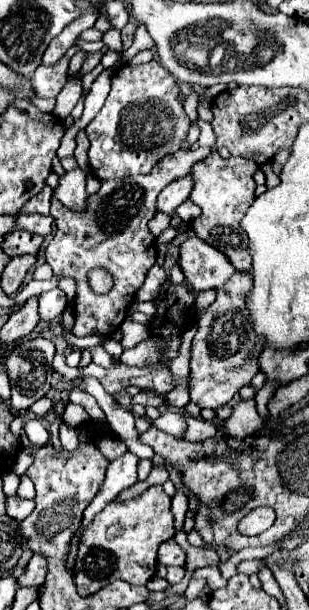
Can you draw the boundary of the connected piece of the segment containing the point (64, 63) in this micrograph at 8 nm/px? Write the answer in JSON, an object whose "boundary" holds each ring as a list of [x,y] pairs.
{"boundary":[[[74,44],[65,54],[63,60],[59,60],[55,66],[39,66],[31,78],[31,84],[33,84],[33,90],[35,90],[35,96],[37,98],[55,98],[61,88],[65,86],[69,74],[69,60],[80,49]]]}

